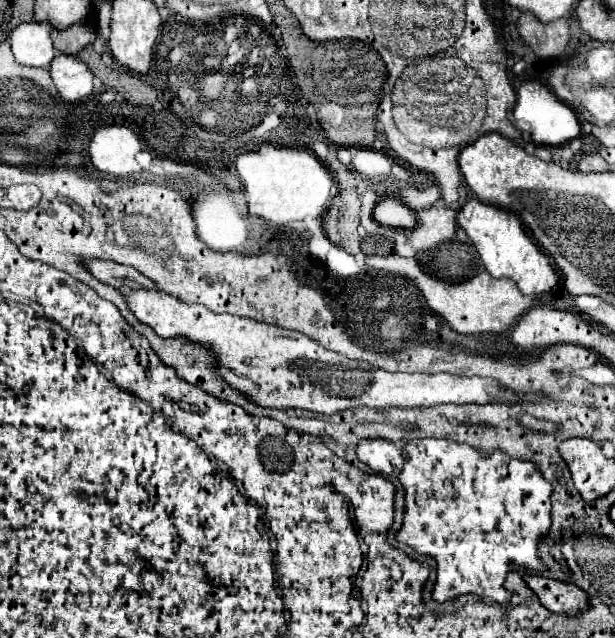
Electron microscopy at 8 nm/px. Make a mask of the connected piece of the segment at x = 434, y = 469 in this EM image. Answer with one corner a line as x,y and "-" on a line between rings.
423,438
411,442
365,440
357,446
359,458
375,472
397,478
405,488
405,520
399,530
399,542
415,548
419,554
429,554
437,560
437,582
433,598
437,602
453,600
461,594
477,594
491,598
497,604
507,604
511,592
503,588
503,580
515,566
543,570
537,554
537,544
551,526
551,492
553,486
539,474
535,464
511,458
505,452
483,456
467,444
457,444
443,438

